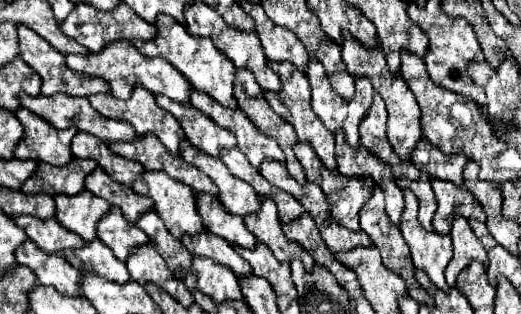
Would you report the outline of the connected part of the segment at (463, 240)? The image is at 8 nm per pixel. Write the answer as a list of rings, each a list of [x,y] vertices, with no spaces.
[[[455,216],[451,224],[451,238],[453,238],[453,258],[445,268],[445,280],[449,286],[455,286],[457,276],[463,268],[467,268],[467,262],[471,260],[483,260],[487,266],[487,252],[483,244],[473,236],[473,230],[463,216]]]

